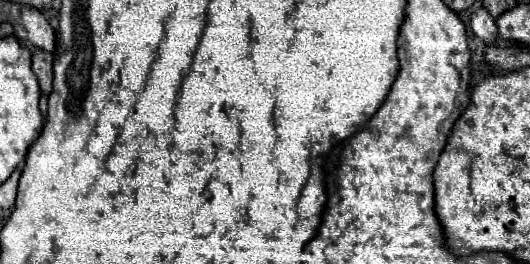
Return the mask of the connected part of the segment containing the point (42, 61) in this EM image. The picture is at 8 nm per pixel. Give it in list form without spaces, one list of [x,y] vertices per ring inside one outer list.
[[[34,50],[34,54],[32,54],[32,70],[40,80],[42,94],[48,96],[50,90],[52,90],[52,54]]]

